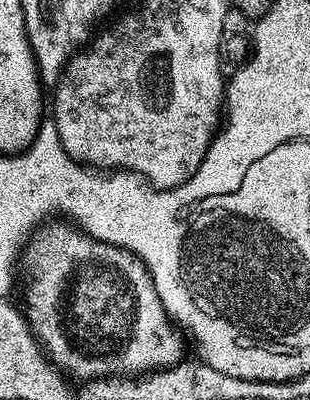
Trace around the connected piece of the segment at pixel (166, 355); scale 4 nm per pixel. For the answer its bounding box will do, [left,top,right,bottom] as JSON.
[21,224,184,380]

